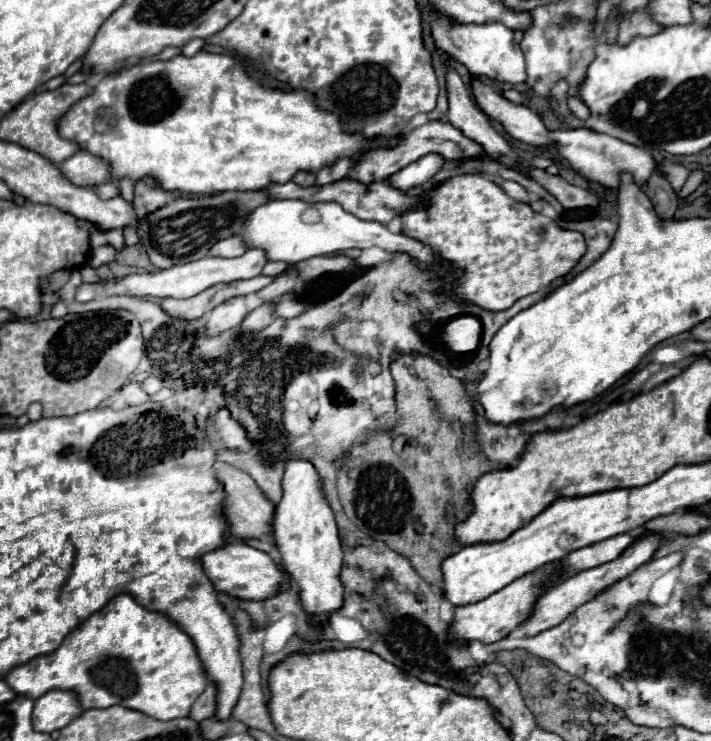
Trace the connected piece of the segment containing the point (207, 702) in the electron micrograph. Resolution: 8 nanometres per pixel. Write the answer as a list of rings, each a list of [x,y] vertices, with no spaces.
[[[208,684],[208,688],[206,688],[206,690],[200,694],[200,698],[192,704],[188,716],[190,716],[192,720],[196,720],[196,722],[202,722],[202,720],[206,720],[206,718],[212,718],[212,716],[214,716],[214,710],[216,710],[214,698],[216,698],[216,688],[214,688],[214,684]]]

